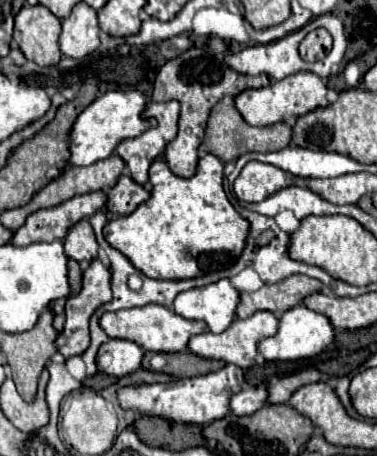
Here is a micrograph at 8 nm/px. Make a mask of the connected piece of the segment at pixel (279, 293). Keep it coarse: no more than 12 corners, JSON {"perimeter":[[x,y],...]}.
{"perimeter":[[291,275],[241,293],[237,317],[275,315],[321,291],[317,279]]}

